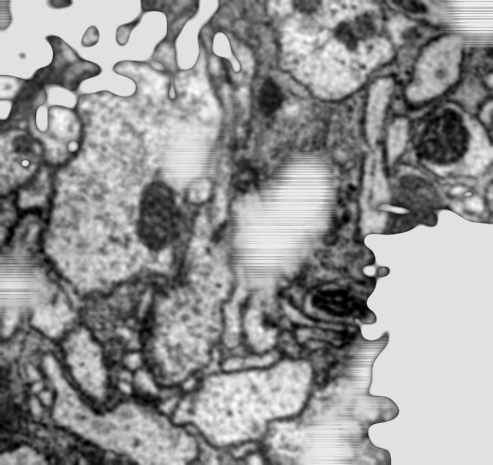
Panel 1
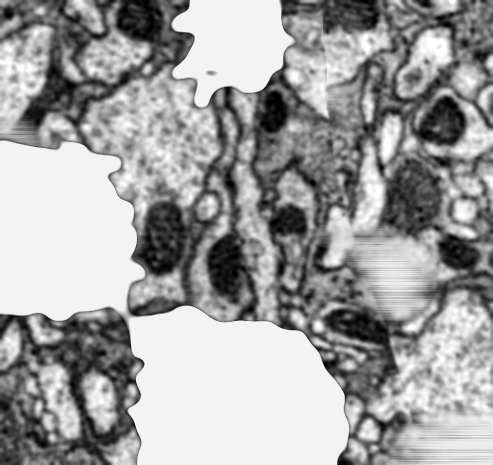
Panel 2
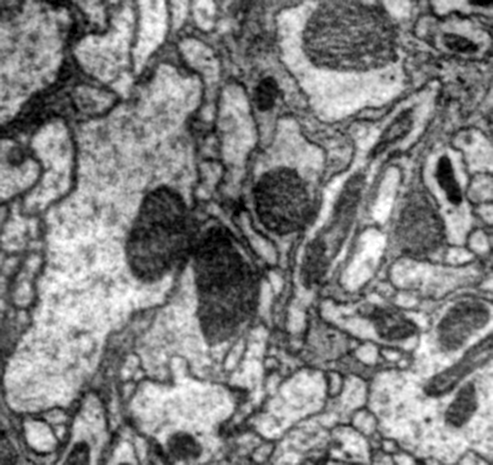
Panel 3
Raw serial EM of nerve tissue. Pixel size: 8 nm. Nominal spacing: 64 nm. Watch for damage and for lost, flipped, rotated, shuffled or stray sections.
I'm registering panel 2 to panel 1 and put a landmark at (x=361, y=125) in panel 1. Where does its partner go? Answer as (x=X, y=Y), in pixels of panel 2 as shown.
(x=356, y=107)

